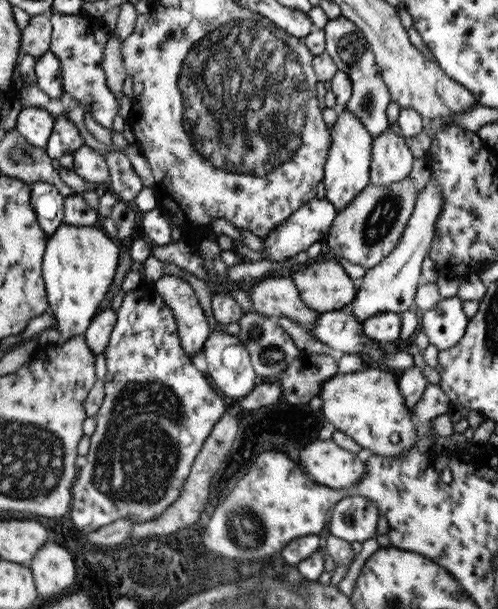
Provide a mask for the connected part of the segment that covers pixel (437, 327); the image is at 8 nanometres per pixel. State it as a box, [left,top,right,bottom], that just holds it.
[417,297,468,350]

